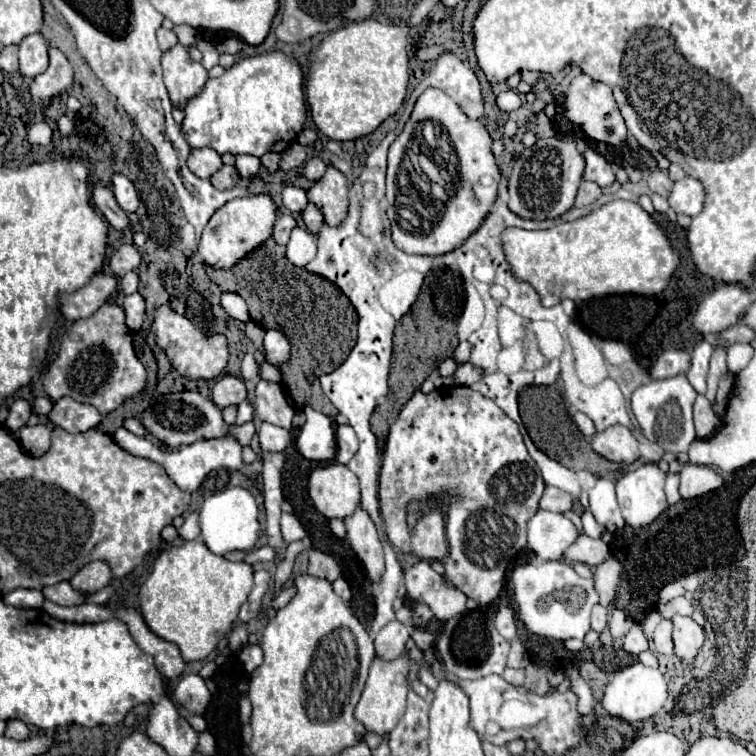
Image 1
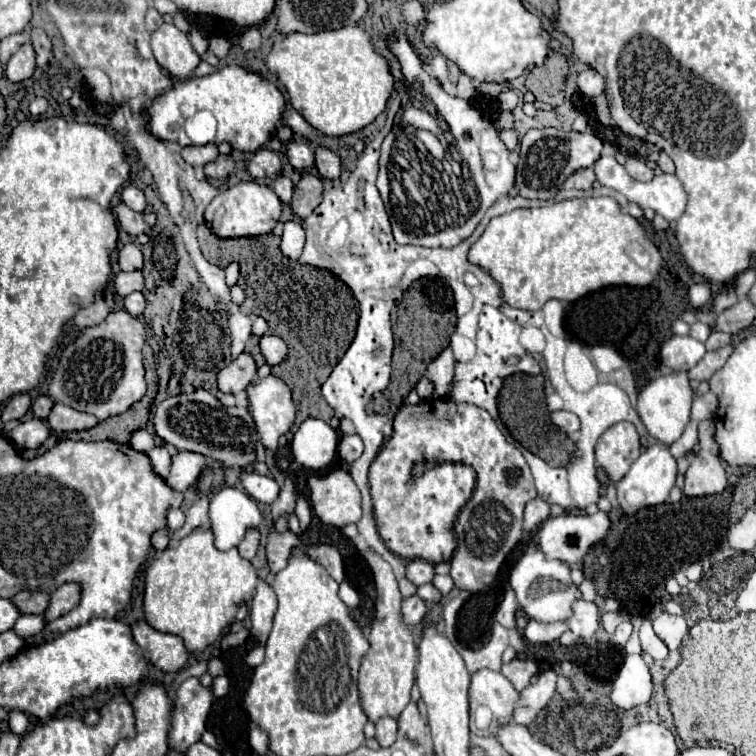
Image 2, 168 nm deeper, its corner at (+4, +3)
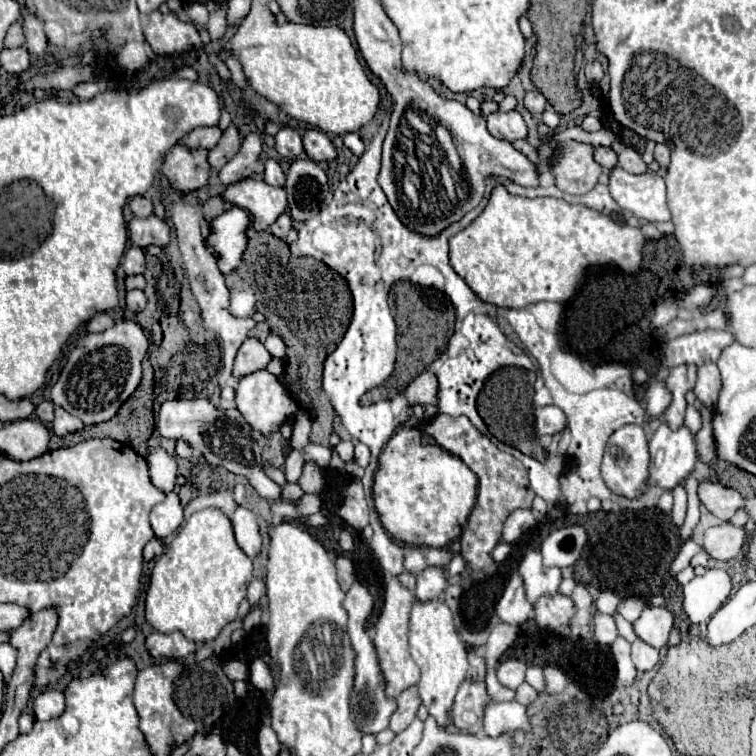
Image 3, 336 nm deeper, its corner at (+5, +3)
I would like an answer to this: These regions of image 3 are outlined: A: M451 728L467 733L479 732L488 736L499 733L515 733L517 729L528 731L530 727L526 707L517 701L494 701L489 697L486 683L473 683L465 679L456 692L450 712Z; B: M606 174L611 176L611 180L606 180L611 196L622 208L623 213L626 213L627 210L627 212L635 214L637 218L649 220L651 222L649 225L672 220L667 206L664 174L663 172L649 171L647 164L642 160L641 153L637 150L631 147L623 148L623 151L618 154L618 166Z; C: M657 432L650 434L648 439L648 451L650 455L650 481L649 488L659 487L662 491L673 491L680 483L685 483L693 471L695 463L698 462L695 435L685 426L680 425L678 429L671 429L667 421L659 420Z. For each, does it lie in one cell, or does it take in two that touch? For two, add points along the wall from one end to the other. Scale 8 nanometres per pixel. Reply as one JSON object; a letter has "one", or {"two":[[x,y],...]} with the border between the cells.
{"A":{"two":[[492,700],[483,707],[482,731]]},"B":{"two":[[618,166],[631,173],[642,173],[648,170]]},"C":"one"}

